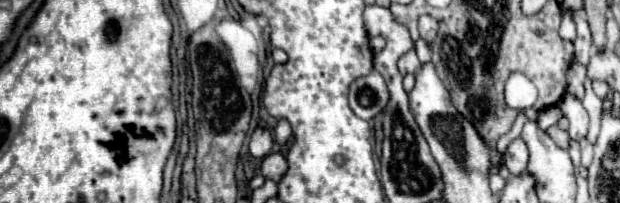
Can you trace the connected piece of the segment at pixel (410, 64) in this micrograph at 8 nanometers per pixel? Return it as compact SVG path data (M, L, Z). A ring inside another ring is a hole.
M412 48L410 52L406 52L400 60L398 60L398 68L402 74L408 74L408 72L416 72L420 68L420 60L416 54L416 50Z

